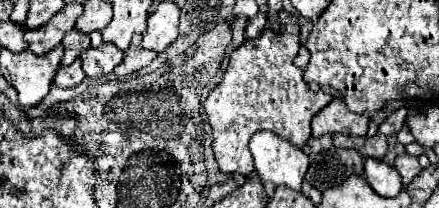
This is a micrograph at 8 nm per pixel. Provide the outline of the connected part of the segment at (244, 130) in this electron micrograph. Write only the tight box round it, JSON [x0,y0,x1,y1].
[205,16,331,174]

